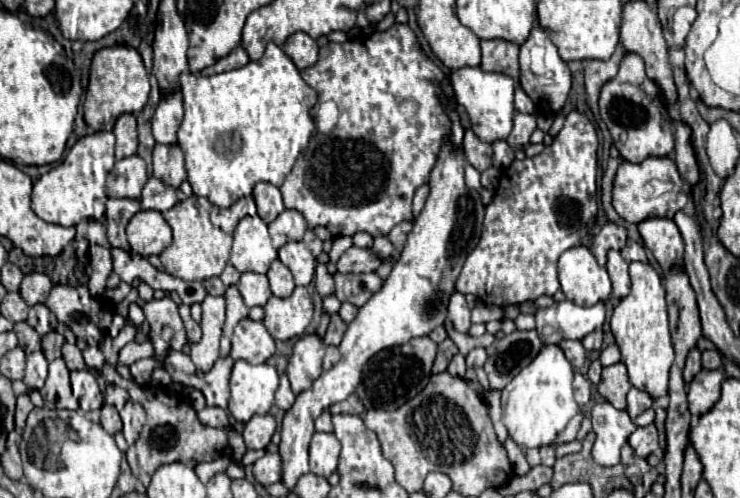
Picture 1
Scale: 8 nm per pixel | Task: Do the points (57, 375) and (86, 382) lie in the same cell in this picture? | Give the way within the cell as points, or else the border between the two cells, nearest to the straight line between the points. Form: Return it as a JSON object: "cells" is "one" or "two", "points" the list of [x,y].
{"cells":"two","points":[[70,371],[70,383],[73,389],[74,397],[78,400],[78,403],[80,404],[79,410]]}

